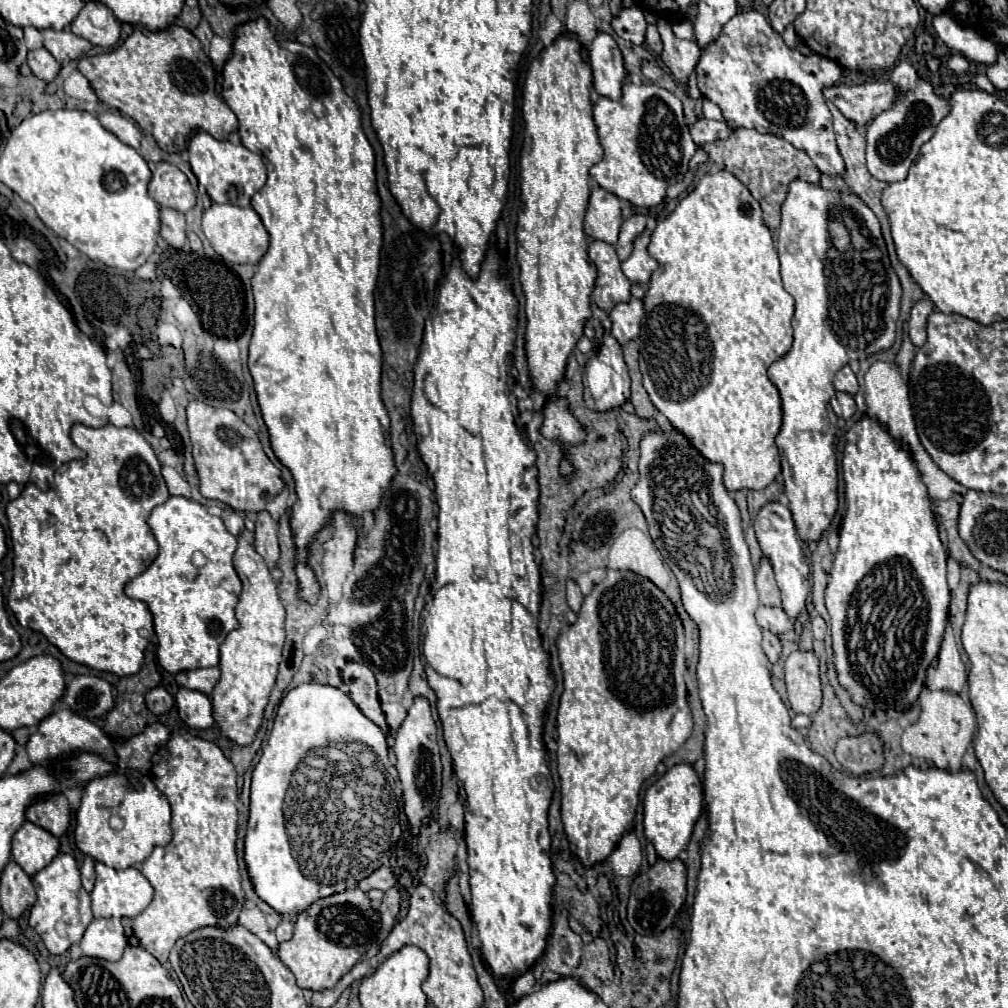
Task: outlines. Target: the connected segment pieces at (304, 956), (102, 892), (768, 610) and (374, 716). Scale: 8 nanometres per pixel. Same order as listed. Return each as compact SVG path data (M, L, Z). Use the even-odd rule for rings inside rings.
M361 889L335 893L315 901L311 909L297 917L293 939L279 945L277 957L293 971L299 987L311 991L331 989L361 959L361 955L367 951L367 945L377 939L377 921L379 911L373 909L369 897Z
M103 863L95 865L97 871L97 879L95 879L95 887L91 891L91 899L93 899L93 915L95 917L135 917L139 915L153 899L153 887L151 883L143 877L143 873L135 867L127 867L125 871L117 871L111 869Z
M759 605L759 609L755 611L755 617L757 617L757 623L759 623L763 629L769 629L769 631L775 633L775 635L787 633L787 631L793 629L793 621L791 621L779 607Z
M349 661L343 671L341 671L343 683L349 689L349 697L353 699L353 703L361 709L361 713L365 717L369 717L377 727L381 727L383 731L387 731L387 723L385 723L385 715L379 707L379 697L377 697L377 681L373 671L365 665L365 663L355 663Z

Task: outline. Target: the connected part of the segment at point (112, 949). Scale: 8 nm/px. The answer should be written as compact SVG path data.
M93 919L79 945L83 955L119 961L127 945L127 937L119 919Z

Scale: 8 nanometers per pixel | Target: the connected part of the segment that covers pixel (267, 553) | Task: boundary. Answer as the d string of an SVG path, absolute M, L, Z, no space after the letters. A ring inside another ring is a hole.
M259 511L255 521L255 549L265 559L267 567L273 569L279 561L279 543L277 543L279 523L267 513Z

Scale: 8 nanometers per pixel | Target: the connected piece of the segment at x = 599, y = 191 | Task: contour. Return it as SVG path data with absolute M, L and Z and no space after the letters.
M595 187L591 191L591 199L585 215L585 233L591 239L601 239L613 245L617 241L621 223L623 217L621 217L619 197L605 191L603 187Z

